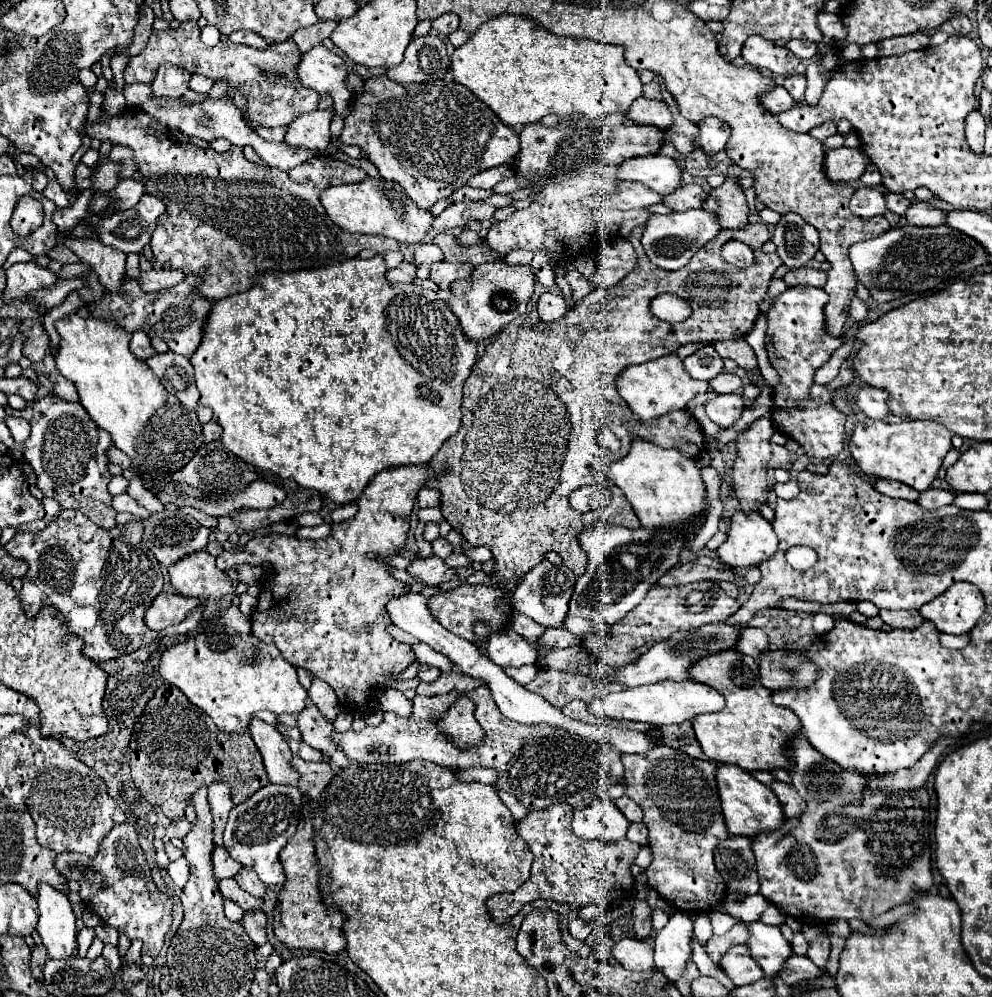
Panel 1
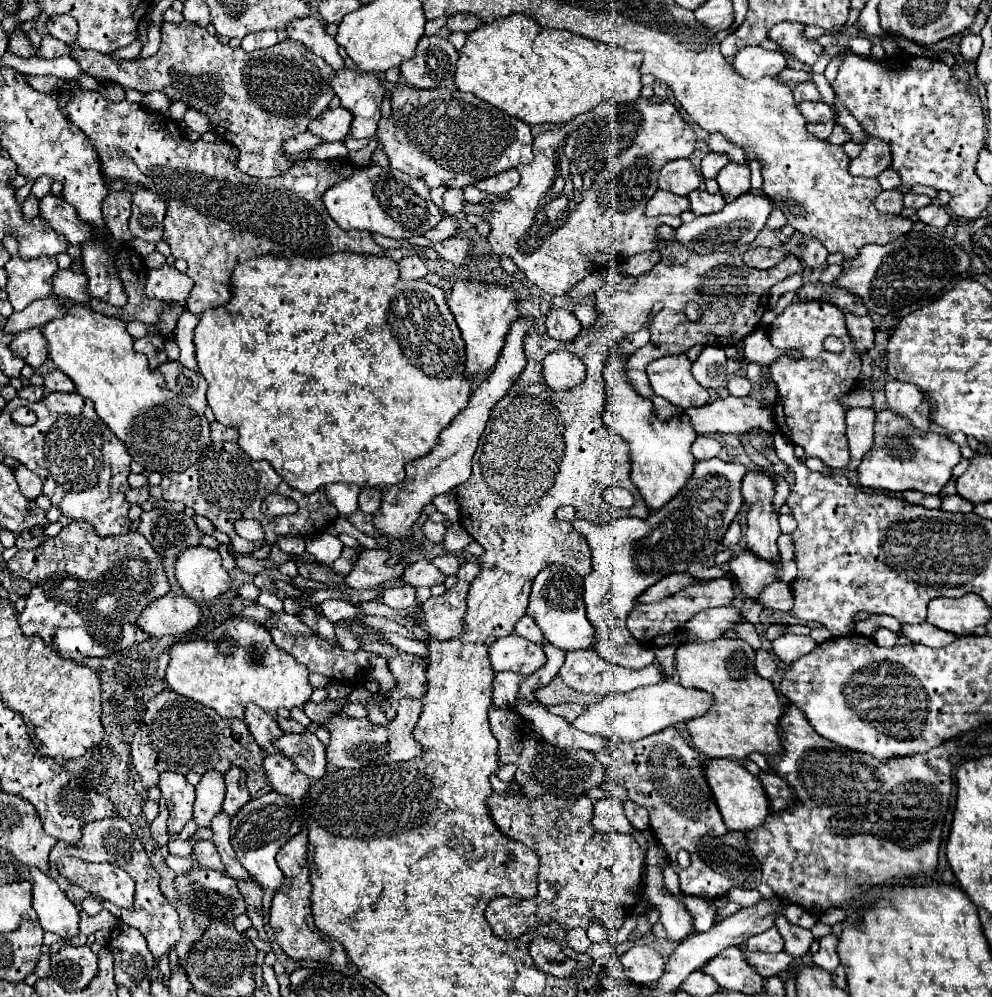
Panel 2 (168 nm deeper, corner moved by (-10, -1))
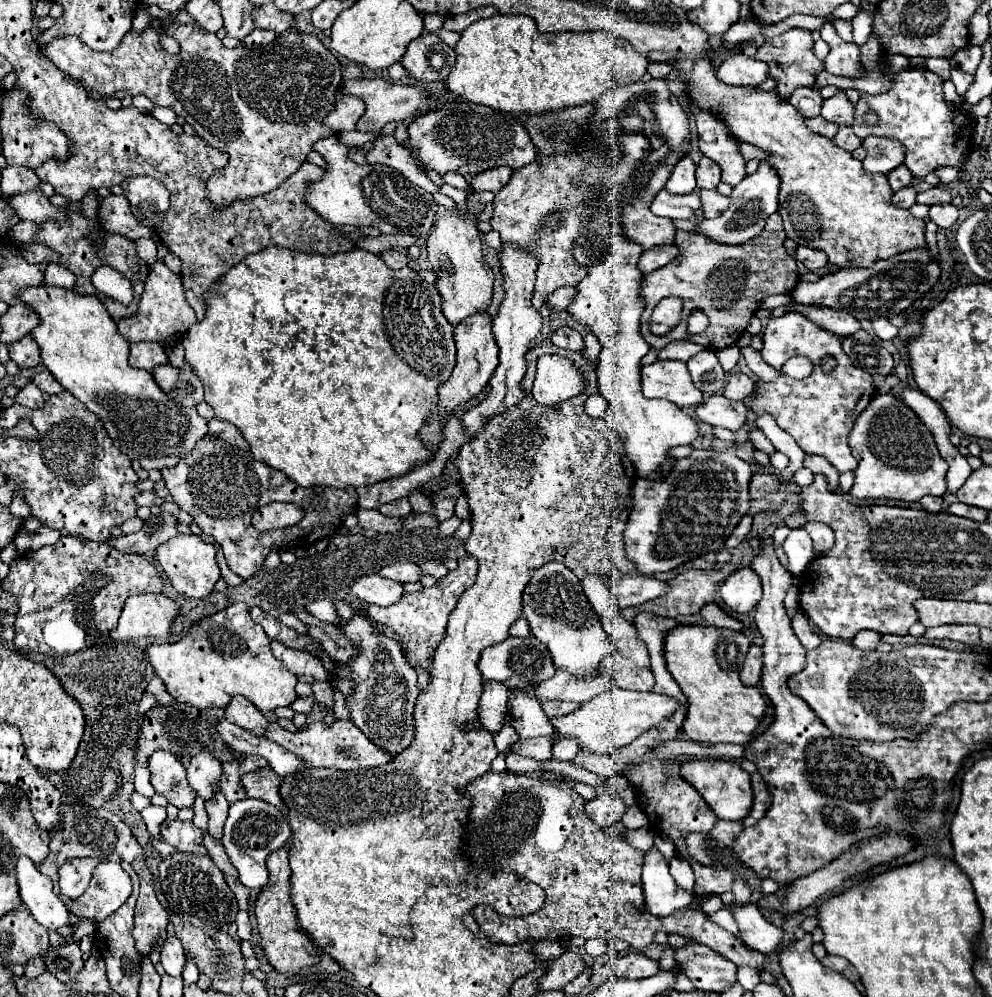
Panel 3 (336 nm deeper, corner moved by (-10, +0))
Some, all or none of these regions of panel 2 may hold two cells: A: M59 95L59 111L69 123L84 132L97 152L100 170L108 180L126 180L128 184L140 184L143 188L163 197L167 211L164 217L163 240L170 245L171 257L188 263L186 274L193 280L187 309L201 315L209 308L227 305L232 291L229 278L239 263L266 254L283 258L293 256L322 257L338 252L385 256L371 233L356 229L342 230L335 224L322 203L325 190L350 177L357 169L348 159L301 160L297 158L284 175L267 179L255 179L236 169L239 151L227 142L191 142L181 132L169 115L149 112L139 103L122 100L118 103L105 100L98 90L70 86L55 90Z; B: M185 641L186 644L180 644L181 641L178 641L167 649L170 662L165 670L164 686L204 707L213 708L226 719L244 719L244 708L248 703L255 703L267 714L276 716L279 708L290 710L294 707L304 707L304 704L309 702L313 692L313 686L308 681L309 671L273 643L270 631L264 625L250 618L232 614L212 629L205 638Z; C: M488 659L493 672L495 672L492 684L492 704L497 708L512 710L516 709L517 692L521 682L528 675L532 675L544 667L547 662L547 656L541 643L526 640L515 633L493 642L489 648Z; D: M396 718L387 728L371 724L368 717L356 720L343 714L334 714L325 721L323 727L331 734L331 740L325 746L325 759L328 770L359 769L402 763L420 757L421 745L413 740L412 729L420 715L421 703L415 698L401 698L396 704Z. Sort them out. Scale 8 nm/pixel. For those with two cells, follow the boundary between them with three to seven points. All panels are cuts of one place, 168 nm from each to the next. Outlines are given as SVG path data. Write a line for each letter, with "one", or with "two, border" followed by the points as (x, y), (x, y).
A: one
B: one
C: two, border (495, 673), (509, 670), (525, 676)
D: one

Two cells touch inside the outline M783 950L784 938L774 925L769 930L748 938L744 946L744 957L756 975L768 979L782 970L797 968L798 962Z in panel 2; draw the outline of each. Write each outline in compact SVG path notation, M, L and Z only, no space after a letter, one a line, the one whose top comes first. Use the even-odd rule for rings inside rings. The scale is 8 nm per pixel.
M774 925L769 930L765 930L765 932L755 934L748 938L744 948L752 952L776 954L784 950L784 938Z
M744 948L744 957L749 967L752 967L756 975L768 979L776 976L782 970L788 970L790 967L797 968L796 962L787 952L780 952L776 954L765 954L763 952L752 952Z

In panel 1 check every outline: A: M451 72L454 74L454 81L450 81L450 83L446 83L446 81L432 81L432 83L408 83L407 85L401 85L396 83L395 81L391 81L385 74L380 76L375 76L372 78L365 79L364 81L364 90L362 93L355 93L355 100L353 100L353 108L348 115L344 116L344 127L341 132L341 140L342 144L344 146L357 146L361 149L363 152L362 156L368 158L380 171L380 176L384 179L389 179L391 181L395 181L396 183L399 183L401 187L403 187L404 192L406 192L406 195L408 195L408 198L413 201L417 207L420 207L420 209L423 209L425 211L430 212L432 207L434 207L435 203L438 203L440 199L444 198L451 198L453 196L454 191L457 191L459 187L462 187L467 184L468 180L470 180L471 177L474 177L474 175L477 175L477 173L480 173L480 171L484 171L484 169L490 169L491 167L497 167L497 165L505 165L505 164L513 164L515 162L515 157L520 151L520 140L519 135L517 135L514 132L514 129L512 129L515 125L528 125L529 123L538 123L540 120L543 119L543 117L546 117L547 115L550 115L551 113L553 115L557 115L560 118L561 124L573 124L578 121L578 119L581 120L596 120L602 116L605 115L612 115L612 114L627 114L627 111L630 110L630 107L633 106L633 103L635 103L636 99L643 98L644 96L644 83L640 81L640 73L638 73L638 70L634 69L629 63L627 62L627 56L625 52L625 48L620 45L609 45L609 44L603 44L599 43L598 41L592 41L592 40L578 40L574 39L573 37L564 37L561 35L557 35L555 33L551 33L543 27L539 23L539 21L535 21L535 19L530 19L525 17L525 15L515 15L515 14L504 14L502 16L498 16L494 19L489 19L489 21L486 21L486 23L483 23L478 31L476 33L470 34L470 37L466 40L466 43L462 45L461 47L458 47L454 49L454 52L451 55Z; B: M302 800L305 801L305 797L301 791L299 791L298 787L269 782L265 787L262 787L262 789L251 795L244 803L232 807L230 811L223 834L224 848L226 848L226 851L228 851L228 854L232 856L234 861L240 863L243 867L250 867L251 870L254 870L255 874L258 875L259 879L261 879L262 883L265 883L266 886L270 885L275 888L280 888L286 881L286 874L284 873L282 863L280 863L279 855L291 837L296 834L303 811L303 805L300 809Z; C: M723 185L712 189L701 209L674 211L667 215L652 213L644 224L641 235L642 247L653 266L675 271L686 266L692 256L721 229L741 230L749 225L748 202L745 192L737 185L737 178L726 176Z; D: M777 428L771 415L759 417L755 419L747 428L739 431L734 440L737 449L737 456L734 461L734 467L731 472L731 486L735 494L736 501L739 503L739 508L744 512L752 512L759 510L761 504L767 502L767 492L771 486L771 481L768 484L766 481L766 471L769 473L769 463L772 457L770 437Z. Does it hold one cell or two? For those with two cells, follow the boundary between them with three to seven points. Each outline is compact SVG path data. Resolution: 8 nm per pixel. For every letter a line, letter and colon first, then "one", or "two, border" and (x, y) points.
A: two, border (454, 81), (460, 82), (467, 87), (504, 123), (512, 127)
B: one
C: two, border (701, 208), (709, 212), (722, 228)
D: one

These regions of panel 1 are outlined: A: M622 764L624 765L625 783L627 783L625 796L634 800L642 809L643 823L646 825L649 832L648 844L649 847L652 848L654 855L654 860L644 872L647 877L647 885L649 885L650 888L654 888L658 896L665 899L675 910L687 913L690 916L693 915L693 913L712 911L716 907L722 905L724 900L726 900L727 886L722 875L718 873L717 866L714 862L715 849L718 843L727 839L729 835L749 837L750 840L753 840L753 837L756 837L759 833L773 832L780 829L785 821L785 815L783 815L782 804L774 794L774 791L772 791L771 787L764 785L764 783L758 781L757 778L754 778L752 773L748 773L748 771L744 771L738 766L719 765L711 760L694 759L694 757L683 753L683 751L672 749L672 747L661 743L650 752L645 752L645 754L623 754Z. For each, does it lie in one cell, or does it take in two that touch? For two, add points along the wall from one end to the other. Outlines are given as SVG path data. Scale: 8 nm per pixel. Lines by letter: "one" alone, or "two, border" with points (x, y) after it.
A: two, border (719, 765), (716, 774), (717, 793), (725, 827), (729, 834)

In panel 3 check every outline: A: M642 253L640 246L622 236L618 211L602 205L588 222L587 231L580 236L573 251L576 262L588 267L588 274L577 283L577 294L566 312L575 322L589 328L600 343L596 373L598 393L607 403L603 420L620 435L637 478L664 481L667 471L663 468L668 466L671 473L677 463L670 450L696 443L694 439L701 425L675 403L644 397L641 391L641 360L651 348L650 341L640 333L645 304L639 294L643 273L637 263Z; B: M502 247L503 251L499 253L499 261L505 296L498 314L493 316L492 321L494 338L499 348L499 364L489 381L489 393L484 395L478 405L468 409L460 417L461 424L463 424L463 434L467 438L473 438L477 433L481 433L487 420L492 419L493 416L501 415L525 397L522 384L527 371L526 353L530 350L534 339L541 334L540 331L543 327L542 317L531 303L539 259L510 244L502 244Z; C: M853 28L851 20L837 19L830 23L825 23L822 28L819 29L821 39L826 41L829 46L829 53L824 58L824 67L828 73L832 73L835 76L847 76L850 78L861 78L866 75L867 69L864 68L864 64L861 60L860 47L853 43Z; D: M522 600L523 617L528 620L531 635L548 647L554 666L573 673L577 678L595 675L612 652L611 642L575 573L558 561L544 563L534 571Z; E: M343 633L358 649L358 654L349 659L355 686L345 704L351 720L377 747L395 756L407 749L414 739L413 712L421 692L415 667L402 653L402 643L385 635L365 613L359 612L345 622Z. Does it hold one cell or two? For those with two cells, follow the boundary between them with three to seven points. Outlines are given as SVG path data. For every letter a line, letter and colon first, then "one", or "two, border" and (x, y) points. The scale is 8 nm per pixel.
A: one
B: one
C: two, border (831, 24), (844, 40), (852, 42)
D: one
E: one

